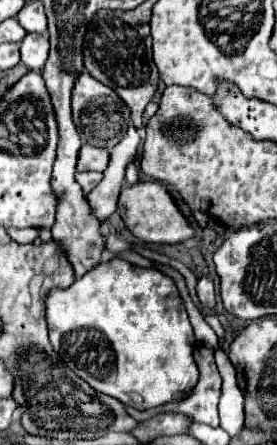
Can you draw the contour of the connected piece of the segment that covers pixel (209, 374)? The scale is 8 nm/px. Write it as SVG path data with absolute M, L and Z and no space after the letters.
M195 347L195 361L199 367L199 381L193 387L193 393L189 393L189 397L181 401L171 401L169 405L159 405L157 409L147 409L147 411L127 407L127 413L135 421L147 421L157 413L177 411L191 417L191 421L205 423L209 427L219 427L217 403L221 395L221 375L217 371L213 353L205 347Z

